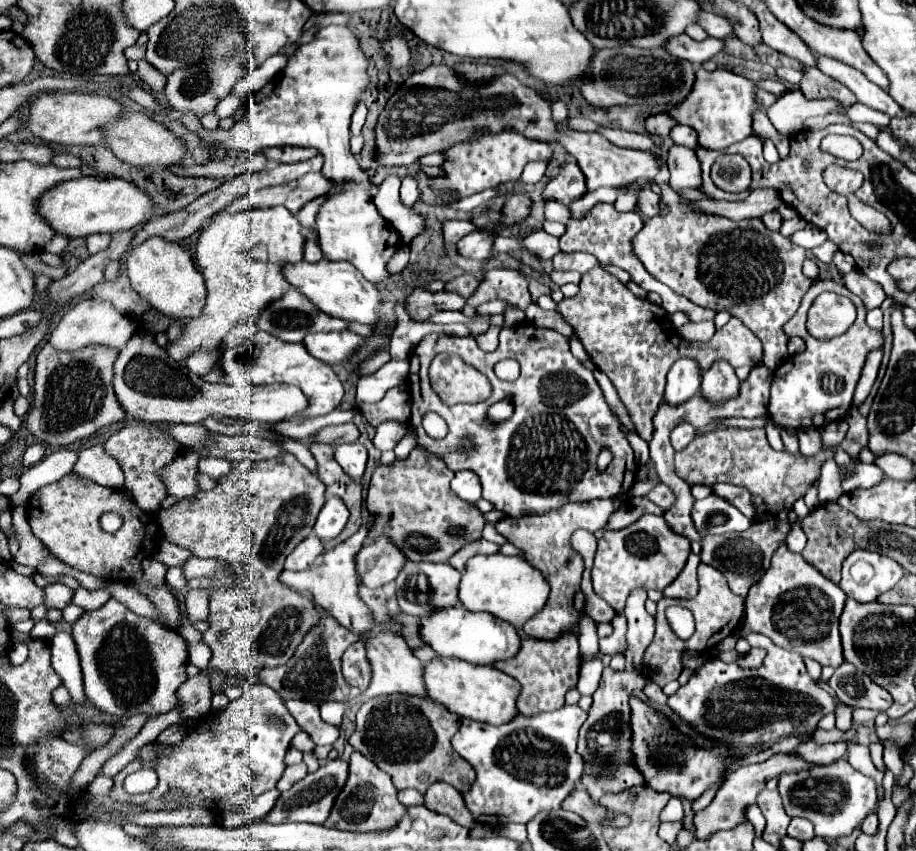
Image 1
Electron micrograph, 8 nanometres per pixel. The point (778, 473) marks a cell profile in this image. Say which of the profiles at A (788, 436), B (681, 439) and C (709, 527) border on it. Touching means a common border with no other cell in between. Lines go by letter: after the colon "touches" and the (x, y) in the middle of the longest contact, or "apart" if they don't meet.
A: touches (791, 452)
B: touches (686, 445)
C: touches (728, 532)

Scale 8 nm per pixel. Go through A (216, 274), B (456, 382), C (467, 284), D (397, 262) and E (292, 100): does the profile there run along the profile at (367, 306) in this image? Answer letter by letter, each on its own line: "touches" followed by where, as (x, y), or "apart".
A: touches (283, 274)
B: apart
C: apart
D: apart
E: touches (352, 266)

